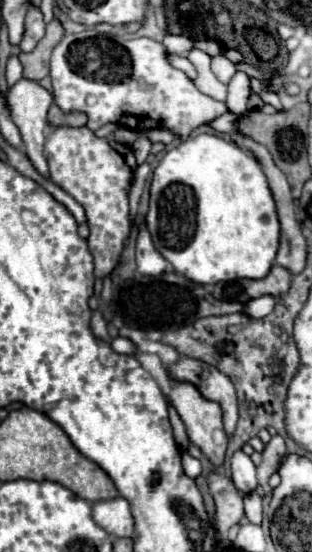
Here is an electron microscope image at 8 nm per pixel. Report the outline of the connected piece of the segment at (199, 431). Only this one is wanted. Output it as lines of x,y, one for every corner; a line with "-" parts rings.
171,382
171,404
179,412
191,444
199,446
201,452
209,458
209,462
219,468
225,462
225,450
227,450
227,434
223,430
223,420
221,420
221,408
217,402
205,400
197,388
189,382

